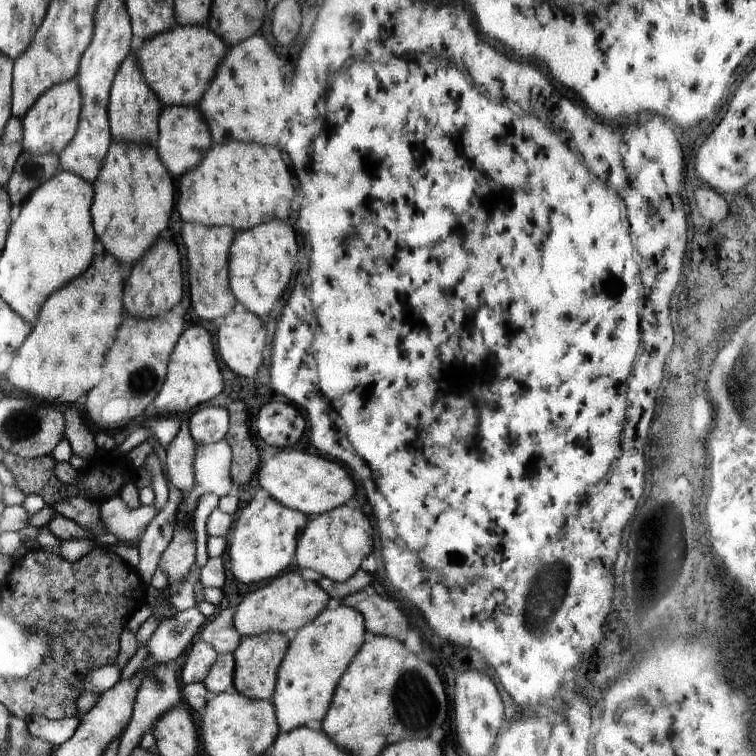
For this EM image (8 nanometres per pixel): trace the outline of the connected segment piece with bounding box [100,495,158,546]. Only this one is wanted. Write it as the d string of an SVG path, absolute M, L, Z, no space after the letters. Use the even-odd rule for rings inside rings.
M121 496L108 499L100 505L102 528L117 536L120 545L139 542L146 526L158 514L155 506L142 505L131 509Z

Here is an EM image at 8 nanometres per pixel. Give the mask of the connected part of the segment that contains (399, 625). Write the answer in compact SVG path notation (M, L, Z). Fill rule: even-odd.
M370 589L353 592L341 603L360 612L367 632L374 636L395 638L403 643L410 631L408 619L394 601Z

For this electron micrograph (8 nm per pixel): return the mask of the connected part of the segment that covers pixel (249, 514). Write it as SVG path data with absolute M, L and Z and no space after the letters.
M259 490L256 498L242 510L232 537L228 540L230 570L234 576L244 584L258 584L288 570L295 556L298 539L310 519L299 510L281 505L266 491Z

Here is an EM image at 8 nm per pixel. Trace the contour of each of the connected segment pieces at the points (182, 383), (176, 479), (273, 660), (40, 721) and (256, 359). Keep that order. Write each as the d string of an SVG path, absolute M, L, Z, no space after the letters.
M196 325L183 330L176 341L176 346L172 349L164 384L153 400L156 414L158 416L174 416L190 412L194 406L208 402L214 396L218 396L222 390L224 390L222 375L218 362L216 362L210 334L203 327L200 328Z
M188 420L180 422L180 430L167 446L168 474L172 484L190 492L194 486L194 461L197 444L193 441Z
M268 631L253 637L244 637L233 652L235 671L233 690L251 699L262 699L272 703L277 679L277 670L284 660L289 641L280 631Z
M35 715L25 719L28 732L32 737L41 738L53 745L64 744L76 732L80 716L50 720L44 715Z
M237 303L218 323L218 352L224 364L244 378L256 378L262 364L264 330L262 320Z

